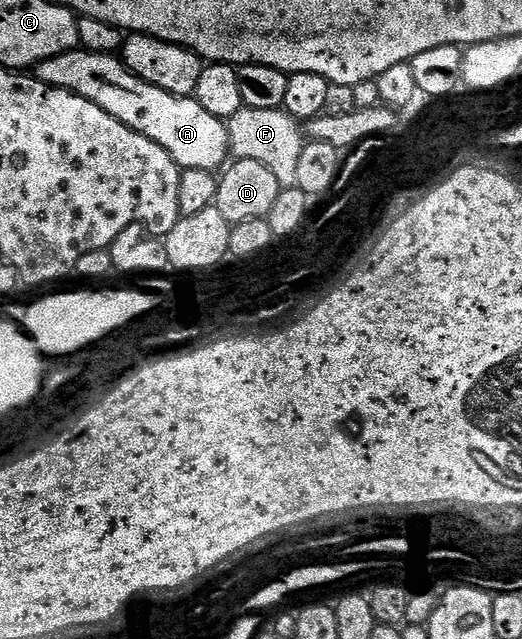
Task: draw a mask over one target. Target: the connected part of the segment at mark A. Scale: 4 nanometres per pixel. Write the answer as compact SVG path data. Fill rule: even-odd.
M75 48L41 62L36 68L36 76L49 86L71 90L73 94L79 94L84 100L104 108L108 116L120 120L128 128L140 132L140 136L146 136L164 148L164 152L168 152L168 156L182 170L218 172L223 169L230 154L223 119L212 116L212 112L204 112L204 108L200 108L192 96L181 98L140 80L124 65L121 57L93 54L91 50Z

